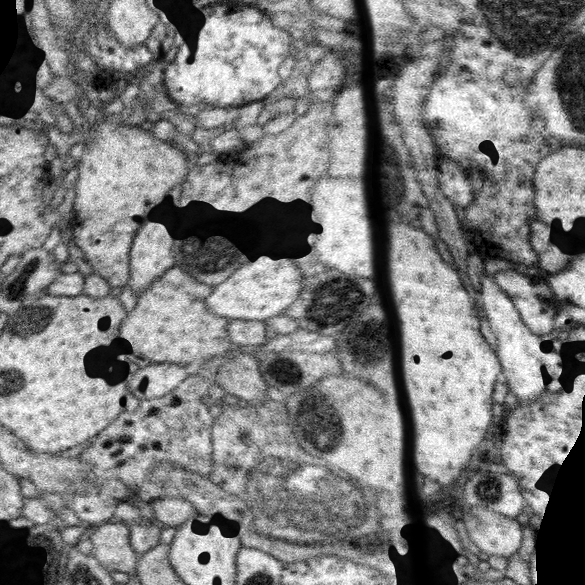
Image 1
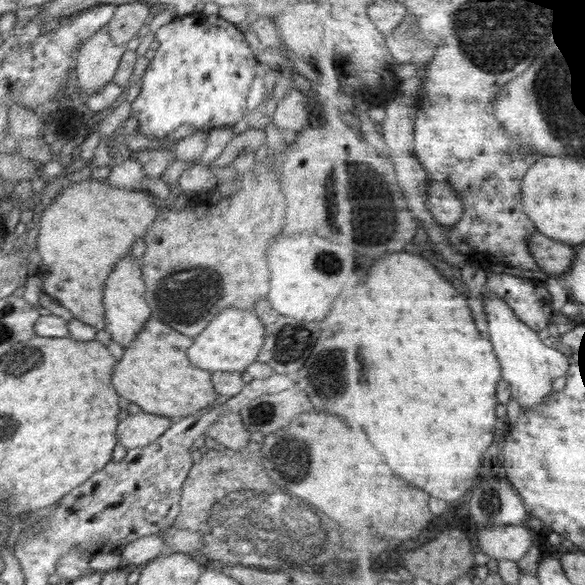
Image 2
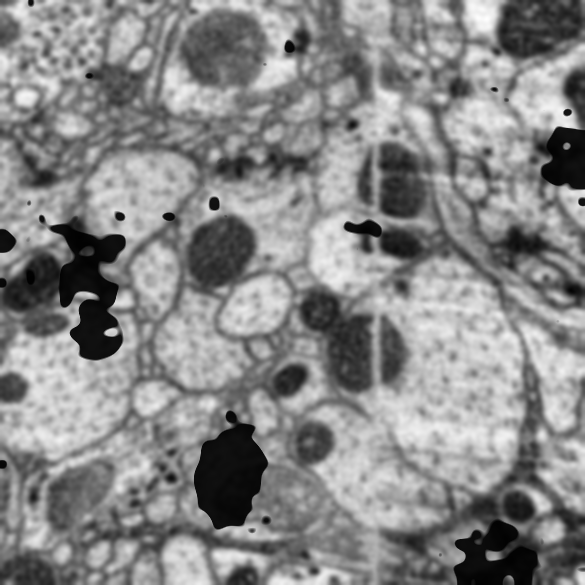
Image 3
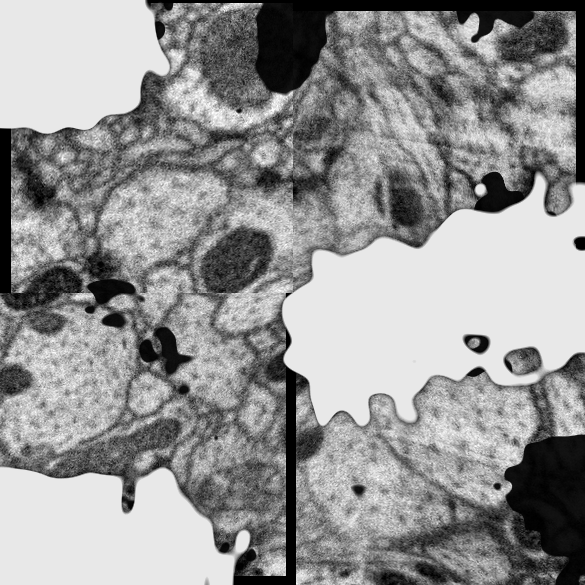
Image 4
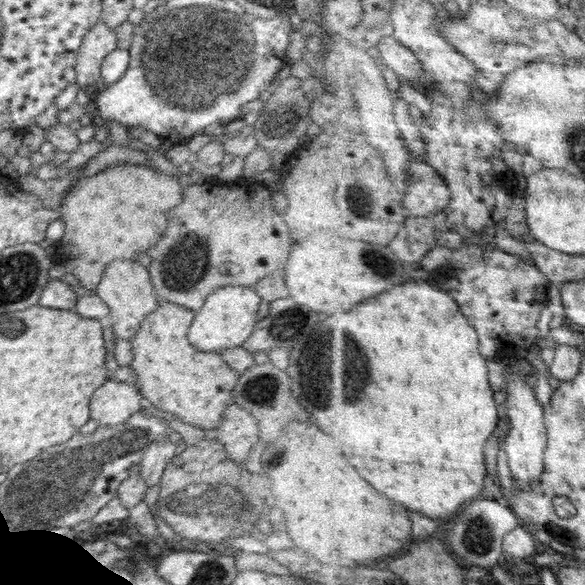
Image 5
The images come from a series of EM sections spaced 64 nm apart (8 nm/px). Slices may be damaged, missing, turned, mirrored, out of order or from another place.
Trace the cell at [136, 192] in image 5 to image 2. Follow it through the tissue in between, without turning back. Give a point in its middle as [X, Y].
[88, 226]

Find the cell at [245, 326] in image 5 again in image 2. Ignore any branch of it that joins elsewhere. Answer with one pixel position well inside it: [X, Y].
[230, 342]

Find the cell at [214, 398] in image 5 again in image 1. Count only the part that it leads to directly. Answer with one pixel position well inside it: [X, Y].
[167, 323]

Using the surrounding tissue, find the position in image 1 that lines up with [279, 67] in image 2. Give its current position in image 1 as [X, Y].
[316, 39]

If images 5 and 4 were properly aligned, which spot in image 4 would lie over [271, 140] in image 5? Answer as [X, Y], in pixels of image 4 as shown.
[309, 145]

